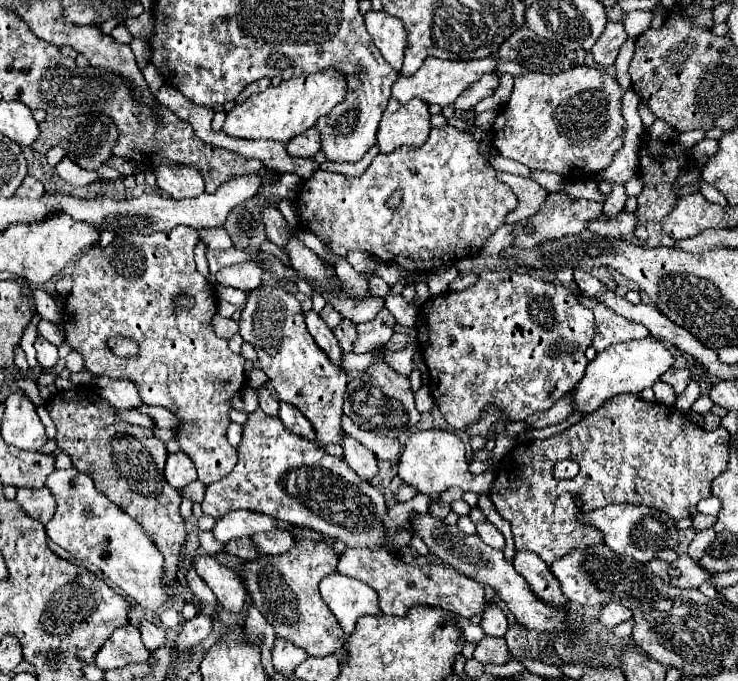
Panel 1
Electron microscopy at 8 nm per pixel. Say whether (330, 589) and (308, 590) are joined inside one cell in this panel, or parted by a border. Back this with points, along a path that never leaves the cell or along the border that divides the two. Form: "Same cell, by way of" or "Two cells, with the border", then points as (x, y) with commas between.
Two cells, with the border (337, 571), (326, 576), (320, 582), (319, 591), (332, 614), (340, 622), (347, 637)

